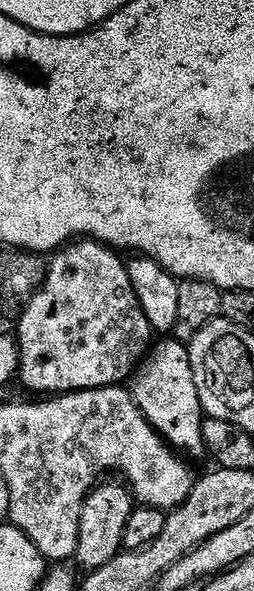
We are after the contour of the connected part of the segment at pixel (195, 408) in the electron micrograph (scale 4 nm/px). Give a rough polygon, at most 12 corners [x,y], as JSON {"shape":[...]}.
{"shape":[[156,341],[129,391],[147,421],[197,458],[205,413],[190,347]]}

